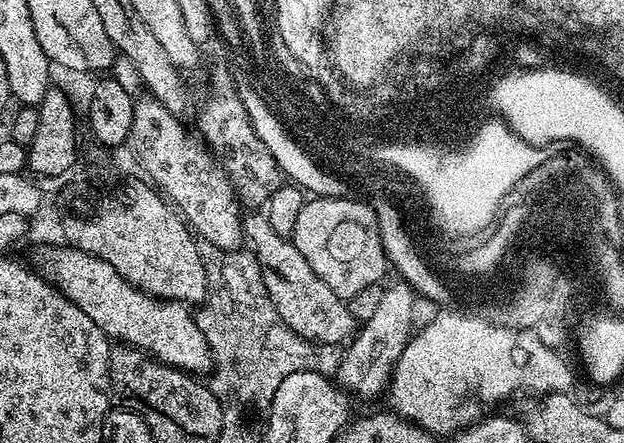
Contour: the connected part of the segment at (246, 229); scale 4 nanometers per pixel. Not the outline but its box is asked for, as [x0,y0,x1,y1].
[242,213,360,346]

